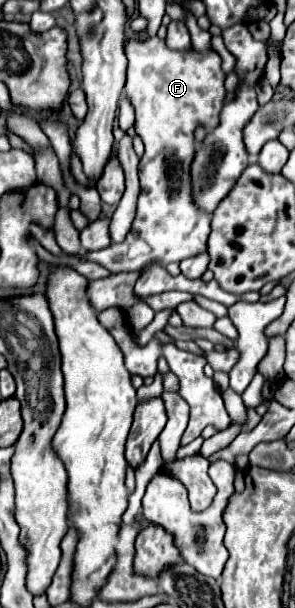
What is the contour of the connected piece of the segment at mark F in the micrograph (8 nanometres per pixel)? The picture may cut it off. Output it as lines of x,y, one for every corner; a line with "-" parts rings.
155,38
149,40
131,40
125,46
127,50
127,84
125,94
135,106
135,132
145,142
145,154
139,162
139,198
137,198
137,210
133,226
121,244
111,244
99,252
85,254
87,260
93,260
101,266
105,266
109,272
133,272
141,270
151,260
161,262
167,266
169,262
181,262
183,258
193,258
207,250
207,236
209,236
209,216
199,212
199,208
193,204
191,198
191,180
189,180
189,164
193,158
193,130
199,124
205,124
207,128
215,128
219,122
219,110
223,108
225,100
225,88
223,80
225,74
221,74
221,58
217,52
175,52
167,50
165,42

